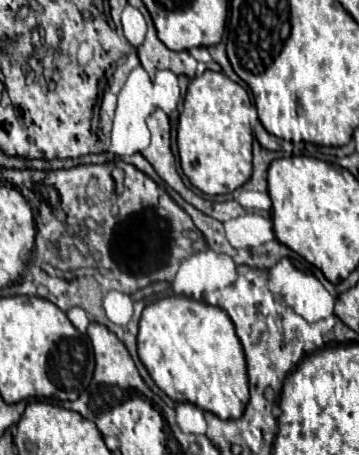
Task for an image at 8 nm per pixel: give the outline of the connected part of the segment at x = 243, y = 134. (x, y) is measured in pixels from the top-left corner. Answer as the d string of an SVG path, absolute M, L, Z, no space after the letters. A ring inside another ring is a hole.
M206 70L204 74L196 76L188 84L188 92L184 98L184 108L180 112L178 120L178 156L180 156L180 166L186 174L186 178L204 194L216 196L216 194L228 194L240 188L252 174L252 128L248 120L250 112L250 96L248 92L232 82L226 74L222 72L212 72Z

